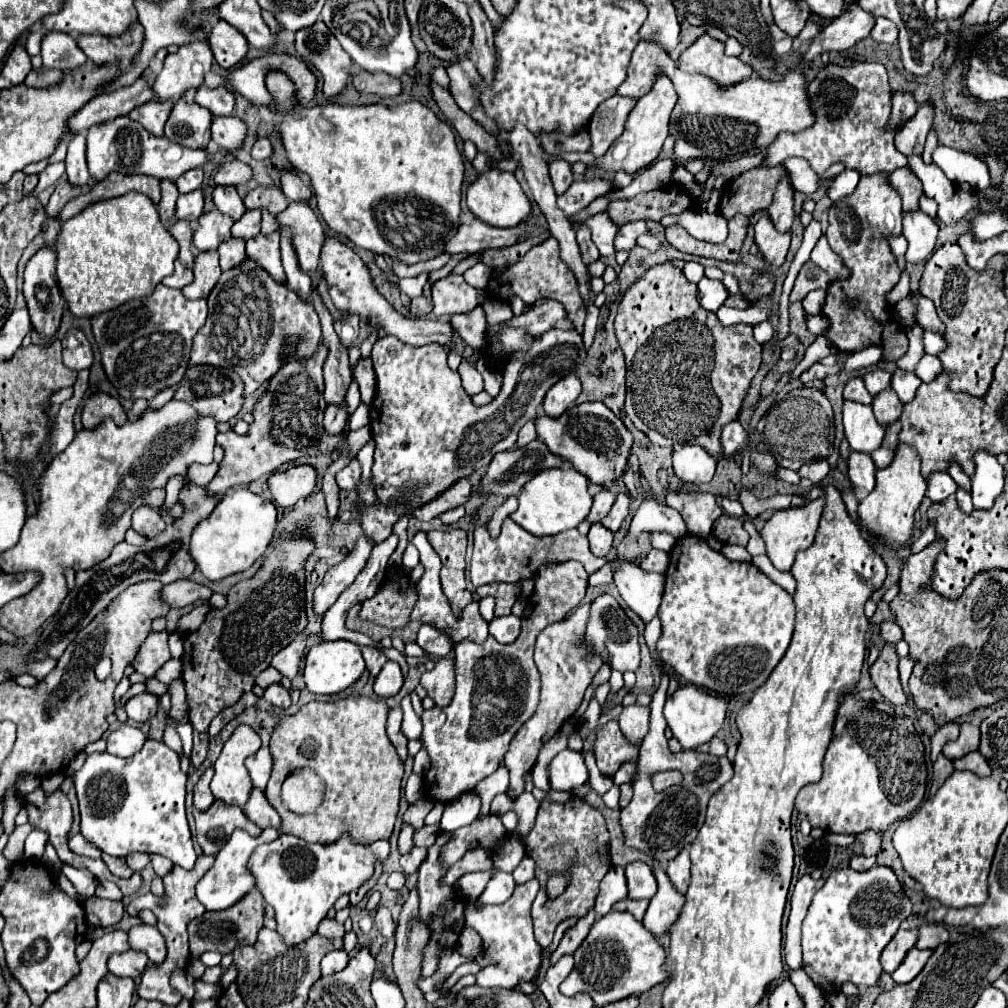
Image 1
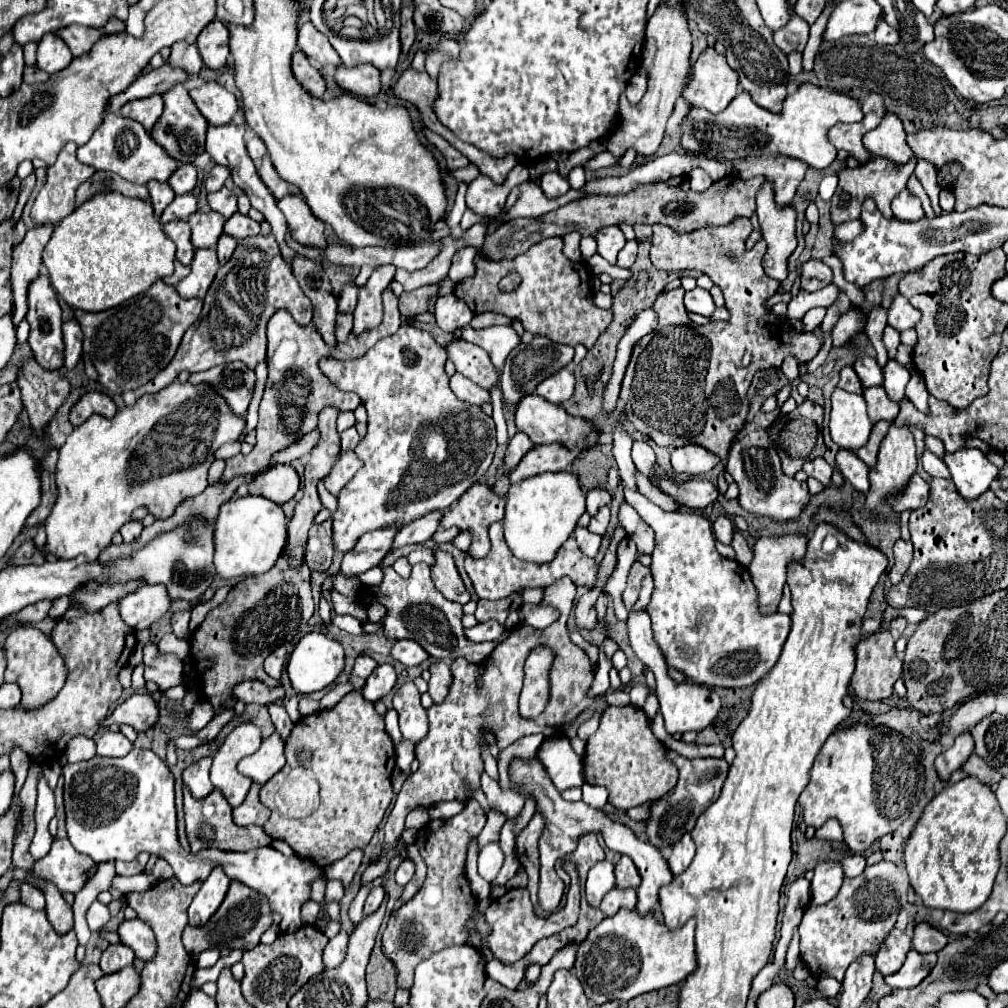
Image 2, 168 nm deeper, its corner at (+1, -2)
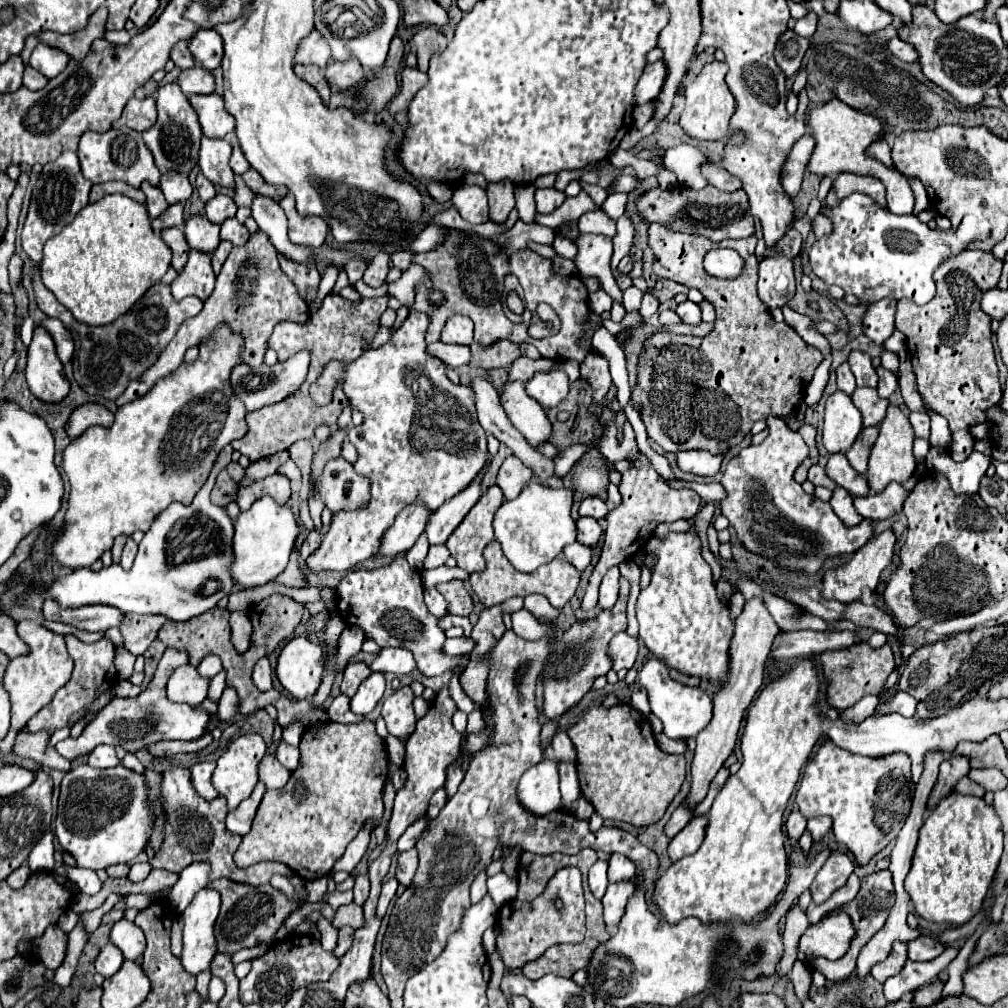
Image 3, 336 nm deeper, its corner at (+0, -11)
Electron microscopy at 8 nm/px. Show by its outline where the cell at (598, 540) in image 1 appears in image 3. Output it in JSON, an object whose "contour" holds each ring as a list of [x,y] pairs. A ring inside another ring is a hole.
{"contour":[[[573,542],[573,544],[563,548],[563,558],[569,564],[573,564],[579,572],[583,572],[591,562],[591,548],[587,548],[587,546],[579,544],[579,542]]]}

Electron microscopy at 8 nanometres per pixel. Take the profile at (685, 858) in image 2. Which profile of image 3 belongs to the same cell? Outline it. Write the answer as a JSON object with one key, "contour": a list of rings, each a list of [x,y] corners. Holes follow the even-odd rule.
{"contour":[[[695,816],[691,818],[691,822],[685,826],[685,830],[681,830],[671,842],[669,842],[669,856],[671,860],[679,860],[683,856],[693,854],[705,836],[705,828],[707,828],[707,816]]]}

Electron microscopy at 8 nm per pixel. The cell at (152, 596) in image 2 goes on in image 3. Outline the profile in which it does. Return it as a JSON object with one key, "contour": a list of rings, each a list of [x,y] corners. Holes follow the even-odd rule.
{"contour":[[[47,598],[43,604],[45,620],[71,624],[79,630],[97,632],[119,626],[123,614],[119,610],[111,610],[111,606],[79,606],[79,608],[61,608],[53,598]]]}

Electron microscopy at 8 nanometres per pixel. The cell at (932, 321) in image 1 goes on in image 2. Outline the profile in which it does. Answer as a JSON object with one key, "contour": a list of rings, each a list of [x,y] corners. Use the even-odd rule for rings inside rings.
{"contour":[[[896,295],[890,305],[888,325],[892,325],[898,331],[906,331],[906,329],[914,329],[920,317],[922,313],[918,313],[918,309],[904,295]]]}

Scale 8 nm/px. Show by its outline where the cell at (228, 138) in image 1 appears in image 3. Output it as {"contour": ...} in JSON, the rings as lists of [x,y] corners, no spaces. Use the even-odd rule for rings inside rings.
{"contour":[[[203,138],[199,152],[199,168],[203,176],[209,178],[213,184],[233,188],[233,170],[229,166],[229,154],[231,154],[229,142]]]}

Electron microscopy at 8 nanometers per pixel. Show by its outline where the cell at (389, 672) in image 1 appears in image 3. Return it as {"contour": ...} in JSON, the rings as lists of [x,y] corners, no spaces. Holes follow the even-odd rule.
{"contour":[[[371,674],[367,680],[361,682],[357,694],[351,698],[351,710],[359,716],[369,714],[377,702],[383,698],[385,692],[385,678],[383,674]]]}

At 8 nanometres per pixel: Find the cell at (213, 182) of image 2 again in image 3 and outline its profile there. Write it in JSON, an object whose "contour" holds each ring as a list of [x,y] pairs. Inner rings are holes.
{"contour":[[[197,174],[197,180],[195,180],[195,184],[197,184],[197,192],[199,192],[199,198],[203,200],[203,202],[209,202],[217,192],[215,192],[215,186],[207,180],[207,178],[203,178],[203,174]]]}

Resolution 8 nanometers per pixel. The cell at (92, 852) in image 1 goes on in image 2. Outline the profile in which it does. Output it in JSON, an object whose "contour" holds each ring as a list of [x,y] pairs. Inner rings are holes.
{"contour":[[[56,839],[50,853],[34,863],[34,873],[46,881],[52,881],[62,893],[78,893],[86,883],[84,873],[92,863],[94,861],[78,853],[68,839]]]}

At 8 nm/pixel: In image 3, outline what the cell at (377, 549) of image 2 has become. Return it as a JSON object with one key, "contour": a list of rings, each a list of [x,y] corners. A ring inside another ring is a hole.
{"contour":[[[417,498],[409,506],[405,506],[399,514],[395,524],[387,530],[389,534],[383,536],[383,550],[375,558],[395,558],[397,554],[407,552],[415,540],[425,532],[429,522],[431,510]]]}

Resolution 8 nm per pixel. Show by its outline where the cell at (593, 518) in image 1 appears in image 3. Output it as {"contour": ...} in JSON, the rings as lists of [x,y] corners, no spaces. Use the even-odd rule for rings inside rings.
{"contour":[[[591,496],[591,498],[585,498],[579,506],[579,516],[591,516],[595,520],[601,520],[603,516],[607,514],[607,506],[601,498],[597,496]]]}

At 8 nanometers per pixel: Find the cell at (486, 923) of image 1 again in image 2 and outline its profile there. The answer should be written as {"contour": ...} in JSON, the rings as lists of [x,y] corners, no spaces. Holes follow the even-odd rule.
{"contour":[[[564,861],[563,868],[571,877],[571,884],[567,894],[567,903],[562,910],[556,911],[547,918],[540,918],[534,915],[532,903],[530,903],[530,893],[528,889],[510,889],[504,897],[494,899],[492,905],[486,909],[484,919],[490,925],[490,935],[486,937],[488,941],[488,949],[492,951],[492,955],[496,959],[500,959],[506,965],[512,965],[516,961],[520,961],[522,957],[526,957],[530,953],[530,949],[534,947],[534,943],[540,937],[548,937],[559,933],[568,925],[574,925],[574,921],[578,919],[581,904],[581,886],[576,866],[572,863]]]}

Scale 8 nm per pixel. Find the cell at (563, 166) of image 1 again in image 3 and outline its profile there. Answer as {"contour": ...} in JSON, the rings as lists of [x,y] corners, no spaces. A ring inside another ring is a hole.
{"contour":[[[543,188],[535,192],[535,208],[539,214],[551,214],[565,200],[565,194],[555,188]]]}

